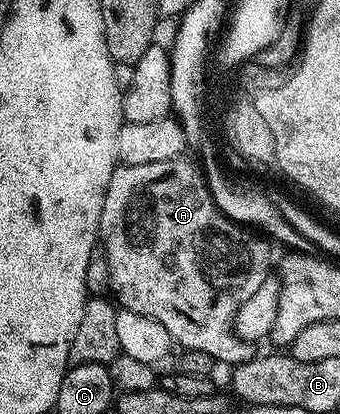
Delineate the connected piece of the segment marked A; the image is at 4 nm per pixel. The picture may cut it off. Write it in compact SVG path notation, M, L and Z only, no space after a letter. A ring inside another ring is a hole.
M186 160L119 164L106 188L98 224L100 244L106 249L111 273L110 288L117 304L136 311L136 315L148 315L148 319L164 323L164 331L168 331L171 342L178 347L186 341L186 289L226 289L226 281L214 281L210 269L202 269L202 273L182 273L182 269L202 265L202 261L194 261L194 257L198 257L194 249L206 249L206 245L198 245L198 241L218 241L218 237L206 237L206 233L226 233L226 241L234 241L234 265L250 265L250 257L254 257L254 285L250 285L250 277L246 277L246 289L259 290L260 283L272 273L271 266L270 269L266 266L271 246L219 211L201 168ZM146 257L154 257L154 265L158 265L158 261L162 261L162 265L170 261L170 265L178 265L178 273L146 269Z

